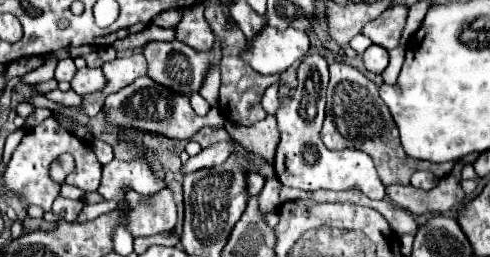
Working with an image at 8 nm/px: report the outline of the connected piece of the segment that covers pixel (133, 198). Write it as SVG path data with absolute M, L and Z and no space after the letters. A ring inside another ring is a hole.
M164 188L148 200L144 200L142 194L128 192L126 202L130 204L130 210L126 214L126 226L132 234L152 236L174 230L176 204L172 198L172 190Z

